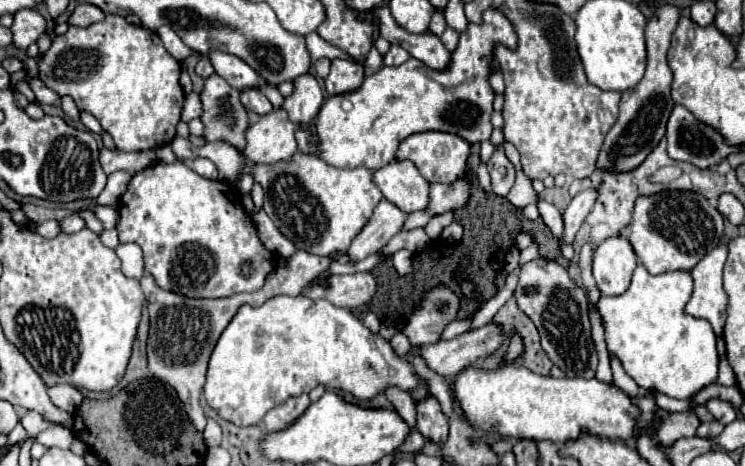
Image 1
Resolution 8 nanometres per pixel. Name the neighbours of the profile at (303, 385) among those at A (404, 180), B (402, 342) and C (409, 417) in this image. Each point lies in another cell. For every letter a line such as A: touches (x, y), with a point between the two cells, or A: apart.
A: apart
B: touches (396, 351)
C: touches (402, 390)

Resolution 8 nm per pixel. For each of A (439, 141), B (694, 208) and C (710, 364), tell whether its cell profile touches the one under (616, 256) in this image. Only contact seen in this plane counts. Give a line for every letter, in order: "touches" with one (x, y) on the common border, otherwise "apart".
A: apart
B: touches (632, 248)
C: touches (626, 289)

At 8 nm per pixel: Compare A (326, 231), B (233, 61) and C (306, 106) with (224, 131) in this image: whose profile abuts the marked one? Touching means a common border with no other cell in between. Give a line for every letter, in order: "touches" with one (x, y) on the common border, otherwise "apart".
A: touches (226, 143)
B: touches (227, 81)
C: apart

